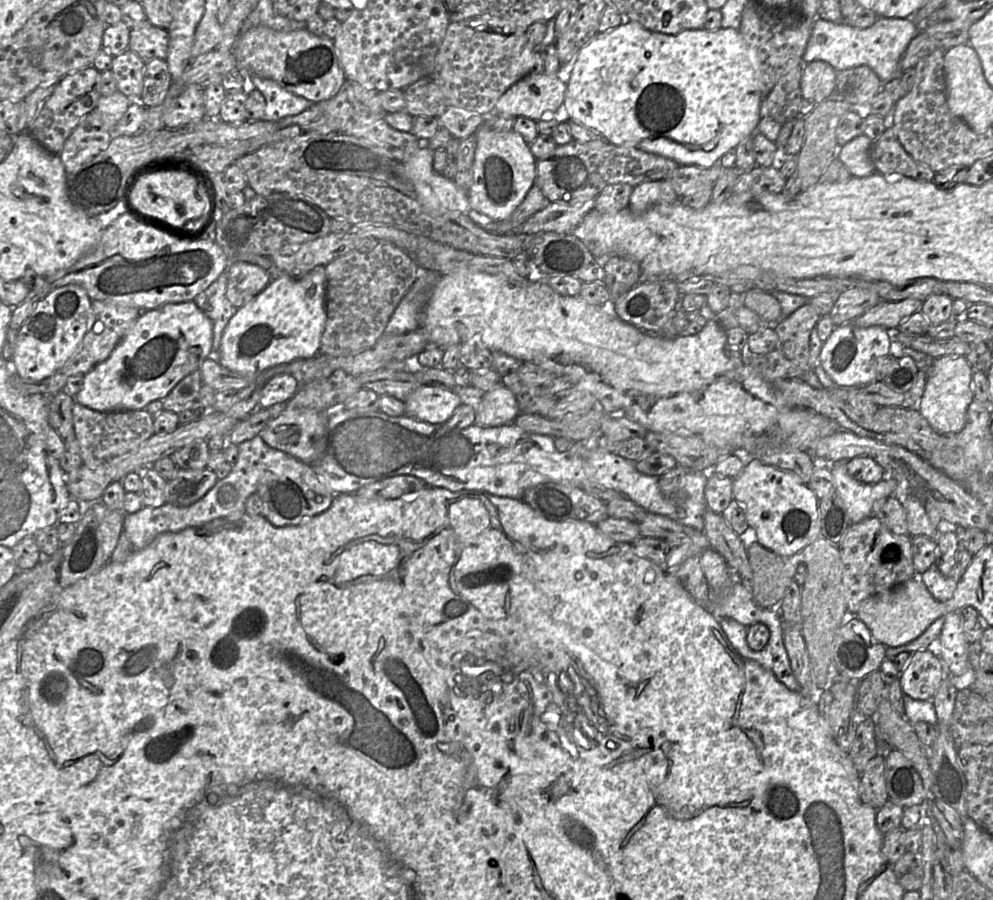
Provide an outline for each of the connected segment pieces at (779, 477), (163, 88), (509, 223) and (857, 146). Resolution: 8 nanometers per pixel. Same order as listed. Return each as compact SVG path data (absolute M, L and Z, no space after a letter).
M754 457L740 458L745 466L733 479L732 495L743 508L746 521L755 531L756 542L780 556L792 556L821 536L818 498L799 477L790 470L782 470Z
M156 58L146 62L139 102L147 108L161 104L172 82L166 59Z
M534 184L526 194L522 203L507 219L494 221L495 233L510 233L513 228L523 224L530 216L542 209L547 203L550 202L546 199L541 189Z
M862 134L839 148L836 158L846 166L853 177L868 177L876 172L870 157L873 140Z

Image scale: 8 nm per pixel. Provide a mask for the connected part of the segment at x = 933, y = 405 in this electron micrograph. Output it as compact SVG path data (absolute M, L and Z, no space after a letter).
M944 355L933 361L918 410L936 432L957 433L965 427L967 409L974 399L973 372L965 356Z

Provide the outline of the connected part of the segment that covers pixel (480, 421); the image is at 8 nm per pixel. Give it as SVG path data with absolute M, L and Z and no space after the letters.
M501 382L483 393L474 425L483 428L511 424L519 415L514 394Z

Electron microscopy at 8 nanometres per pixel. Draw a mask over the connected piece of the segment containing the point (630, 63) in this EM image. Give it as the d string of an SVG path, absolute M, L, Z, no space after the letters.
M623 21L619 26L606 32L597 33L578 52L571 70L564 103L560 111L561 116L568 115L576 123L596 131L607 142L623 147L633 147L644 152L657 154L669 158L680 166L697 165L701 168L710 168L730 149L758 132L761 119L760 108L762 104L761 66L755 49L744 39L735 28L719 28L717 30L689 29L677 34L664 34L653 32L633 21Z

